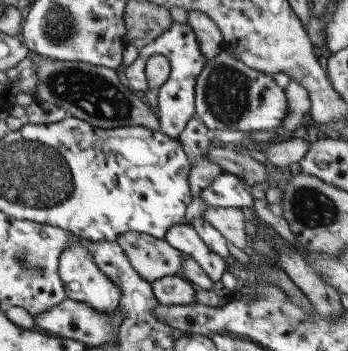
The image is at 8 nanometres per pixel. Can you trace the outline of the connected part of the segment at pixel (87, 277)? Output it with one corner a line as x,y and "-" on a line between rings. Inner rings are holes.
78,241
70,243
64,252
60,253
58,275
64,284
66,299
84,302
90,308
94,308
96,312
104,312
104,314
114,312
120,304
120,295
122,294
120,288
98,268
90,251

